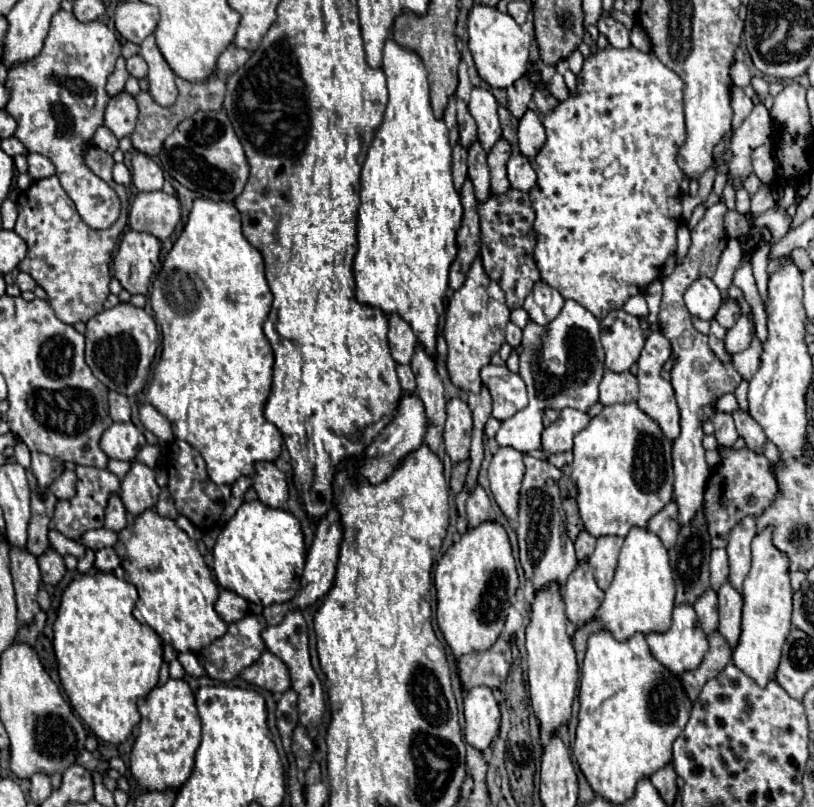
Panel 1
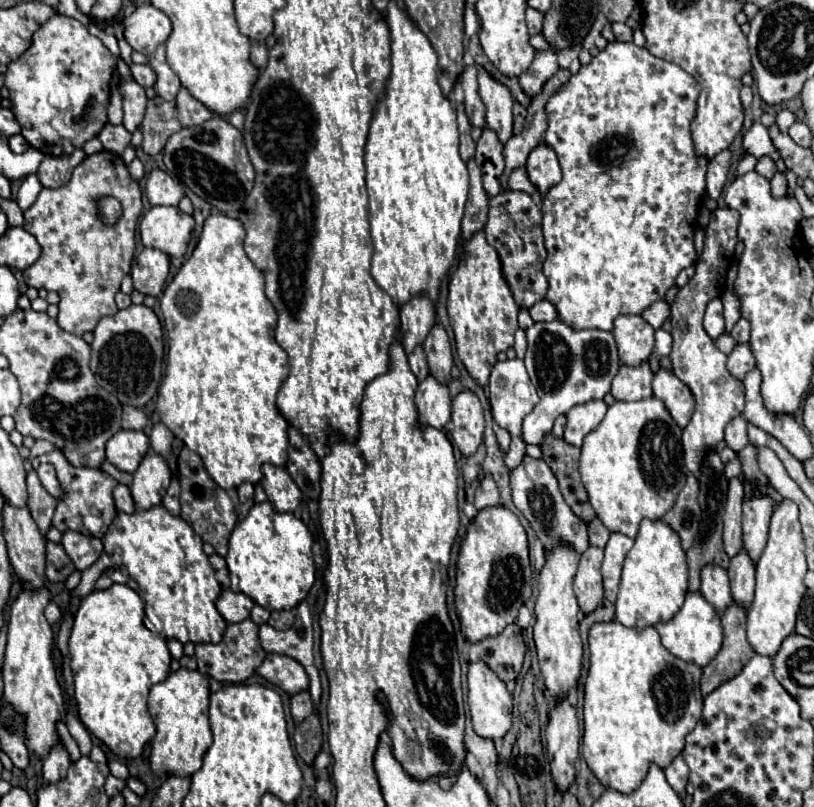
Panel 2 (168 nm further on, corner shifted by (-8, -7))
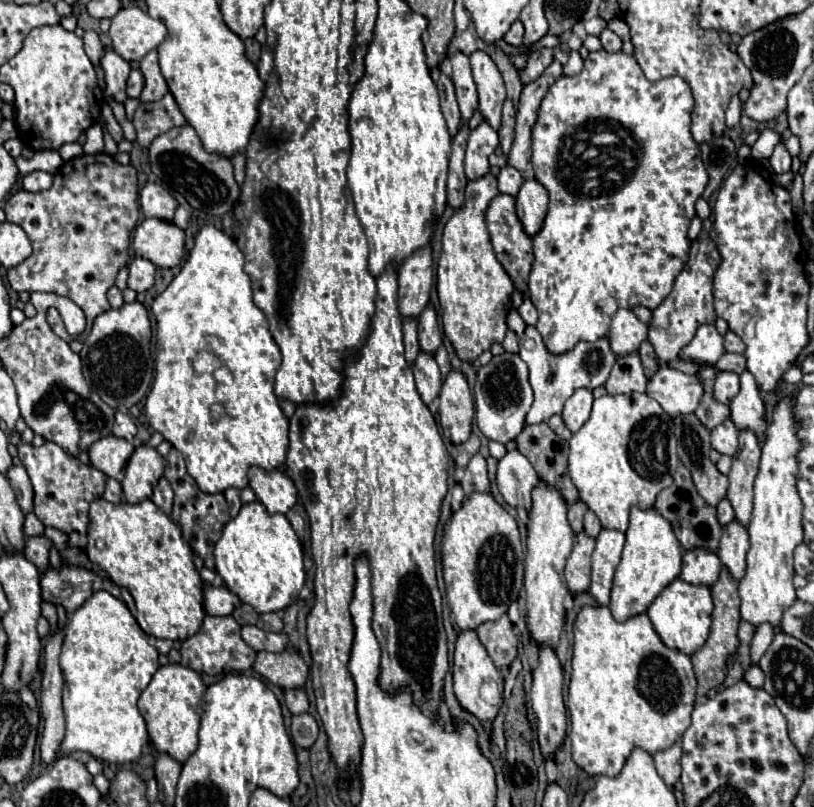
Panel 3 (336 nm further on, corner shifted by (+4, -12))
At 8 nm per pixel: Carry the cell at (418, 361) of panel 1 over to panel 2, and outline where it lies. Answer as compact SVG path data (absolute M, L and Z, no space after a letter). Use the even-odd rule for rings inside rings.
M436 323L426 341L424 341L424 353L428 359L428 367L430 367L430 375L436 375L436 379L440 379L440 383L448 383L450 377L450 369L454 365L452 361L452 351L450 351L450 341L448 335L444 331L444 327L440 323Z

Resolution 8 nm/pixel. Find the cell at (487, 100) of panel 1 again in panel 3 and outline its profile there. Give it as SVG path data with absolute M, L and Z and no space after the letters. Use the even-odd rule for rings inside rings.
M476 50L470 54L472 74L474 82L478 86L478 98L480 98L480 110L484 118L490 122L494 130L500 128L500 116L502 116L502 102L506 100L504 80L494 64L494 60L486 54Z

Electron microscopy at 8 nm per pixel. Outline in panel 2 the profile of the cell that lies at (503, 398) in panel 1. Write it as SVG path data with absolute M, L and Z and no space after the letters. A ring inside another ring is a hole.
M508 359L508 361L498 361L492 369L490 375L490 401L492 401L492 417L494 421L504 427L510 435L512 435L512 443L510 443L510 451L504 455L506 467L512 471L516 469L524 455L526 455L526 443L520 437L520 427L522 427L522 419L534 409L534 405L538 403L538 393L536 387L532 387L528 373L524 369L524 363L520 359Z

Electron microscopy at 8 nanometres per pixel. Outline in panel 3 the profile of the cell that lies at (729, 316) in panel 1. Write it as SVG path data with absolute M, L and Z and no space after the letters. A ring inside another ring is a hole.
M728 332L728 334L724 336L724 348L726 348L726 352L736 352L736 354L742 354L742 352L746 350L744 342L742 342L740 336L736 336L734 332Z

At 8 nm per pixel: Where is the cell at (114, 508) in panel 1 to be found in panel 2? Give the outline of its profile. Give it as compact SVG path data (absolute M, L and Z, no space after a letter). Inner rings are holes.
M118 485L114 489L114 503L116 503L116 509L122 511L122 513L128 513L132 515L136 509L134 509L134 501L132 501L132 495L130 495L130 489L126 485Z

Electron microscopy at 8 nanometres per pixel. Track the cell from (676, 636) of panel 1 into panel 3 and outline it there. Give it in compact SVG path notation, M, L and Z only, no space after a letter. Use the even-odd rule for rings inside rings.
M682 578L672 580L650 604L648 616L654 624L654 630L662 638L668 648L676 648L688 656L692 656L698 648L704 646L710 632L710 614L712 614L712 596L710 588L702 584L690 584Z

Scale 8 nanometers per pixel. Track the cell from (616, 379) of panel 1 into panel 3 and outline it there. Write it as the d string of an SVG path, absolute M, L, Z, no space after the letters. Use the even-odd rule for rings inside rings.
M638 352L624 354L616 360L610 378L606 380L608 394L630 394L630 392L646 392L648 378L644 376L642 362Z

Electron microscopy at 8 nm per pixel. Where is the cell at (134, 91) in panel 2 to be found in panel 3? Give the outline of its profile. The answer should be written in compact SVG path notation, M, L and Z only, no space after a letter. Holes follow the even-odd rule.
M110 46L104 48L100 66L106 76L106 96L112 96L118 102L126 100L126 80L130 74L130 64L118 56Z

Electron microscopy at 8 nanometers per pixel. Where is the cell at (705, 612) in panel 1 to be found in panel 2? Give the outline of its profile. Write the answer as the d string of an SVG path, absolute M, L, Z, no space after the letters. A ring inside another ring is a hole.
M706 565L702 569L702 587L700 587L700 591L708 599L708 603L712 603L712 607L716 607L718 615L722 615L724 607L728 607L728 603L732 603L728 573L722 567Z

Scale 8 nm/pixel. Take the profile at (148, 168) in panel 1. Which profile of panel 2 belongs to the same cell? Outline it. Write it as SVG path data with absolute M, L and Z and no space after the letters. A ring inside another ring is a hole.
M152 169L146 179L146 197L152 205L178 205L182 195L182 187L168 173Z

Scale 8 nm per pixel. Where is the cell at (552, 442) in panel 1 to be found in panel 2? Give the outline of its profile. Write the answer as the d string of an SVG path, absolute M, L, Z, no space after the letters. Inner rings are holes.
M590 401L584 405L572 407L572 411L568 411L566 415L568 423L564 429L564 441L574 447L582 447L584 437L600 425L604 415L606 415L604 401Z

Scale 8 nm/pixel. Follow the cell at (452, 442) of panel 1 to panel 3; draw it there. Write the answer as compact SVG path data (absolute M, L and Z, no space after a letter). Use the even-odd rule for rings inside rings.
M450 370L440 390L440 426L452 444L468 440L474 418L474 400L466 376L460 370Z

